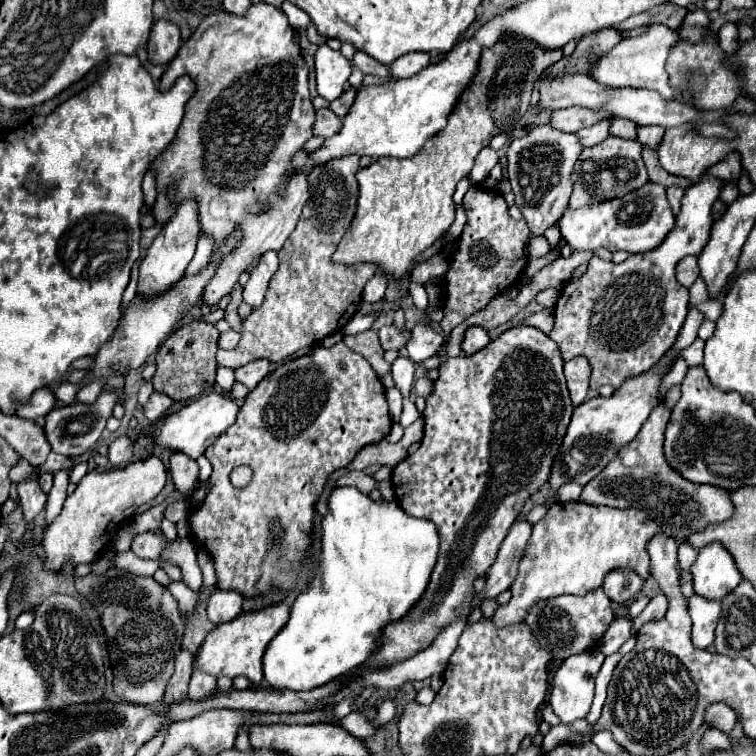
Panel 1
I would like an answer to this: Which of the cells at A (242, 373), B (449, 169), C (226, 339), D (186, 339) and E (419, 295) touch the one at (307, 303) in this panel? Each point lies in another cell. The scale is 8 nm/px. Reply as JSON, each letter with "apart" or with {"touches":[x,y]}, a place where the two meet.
{"A":{"touches":[253,361]},"B":{"touches":[347,229]},"C":{"touches":[235,347]},"D":{"touches":[215,358]},"E":"apart"}

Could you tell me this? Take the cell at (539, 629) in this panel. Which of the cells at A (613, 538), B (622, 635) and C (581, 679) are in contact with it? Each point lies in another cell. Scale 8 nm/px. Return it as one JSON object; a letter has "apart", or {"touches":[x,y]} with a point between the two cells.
{"A":{"touches":[559,595]},"B":{"touches":[606,630]},"C":{"touches":[580,653]}}

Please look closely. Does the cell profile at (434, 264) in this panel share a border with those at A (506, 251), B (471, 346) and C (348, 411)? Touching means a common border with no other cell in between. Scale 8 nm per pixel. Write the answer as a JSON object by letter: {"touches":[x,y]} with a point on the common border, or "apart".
{"A":{"touches":[448,266]},"B":"apart","C":"apart"}

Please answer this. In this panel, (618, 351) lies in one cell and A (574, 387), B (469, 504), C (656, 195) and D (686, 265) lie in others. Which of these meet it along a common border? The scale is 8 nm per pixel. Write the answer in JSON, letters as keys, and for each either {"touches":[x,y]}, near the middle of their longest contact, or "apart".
{"A":{"touches":[587,362]},"B":{"touches":[557,346]},"C":{"touches":[659,243]},"D":{"touches":[675,270]}}

